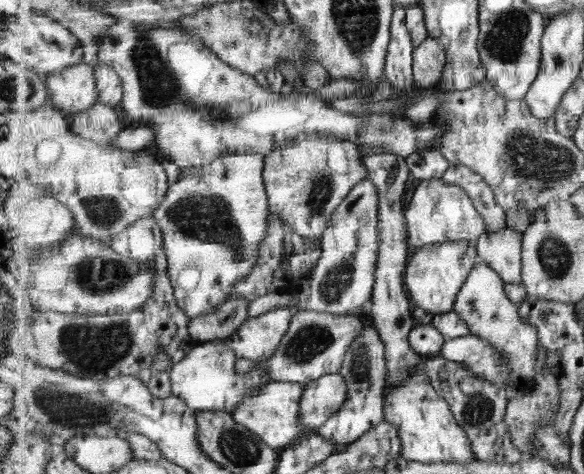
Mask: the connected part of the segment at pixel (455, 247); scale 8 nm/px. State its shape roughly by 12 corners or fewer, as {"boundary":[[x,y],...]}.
{"boundary":[[475,241],[413,253],[405,286],[429,313],[453,311],[478,261]]}

